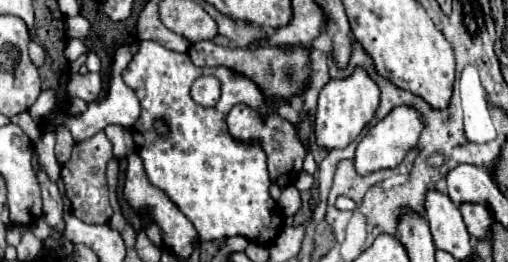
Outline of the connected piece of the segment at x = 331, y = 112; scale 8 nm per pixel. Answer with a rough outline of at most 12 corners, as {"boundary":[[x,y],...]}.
{"boundary":[[362,67],[318,97],[316,143],[344,149],[374,117],[380,89]]}

